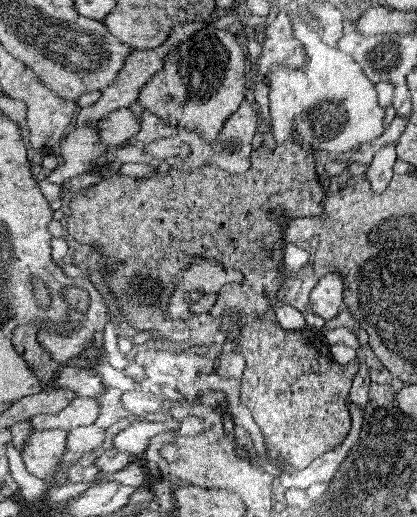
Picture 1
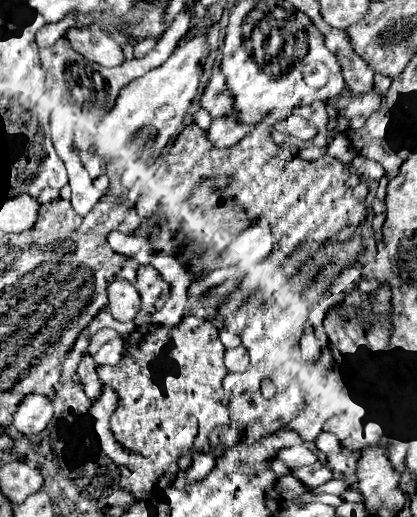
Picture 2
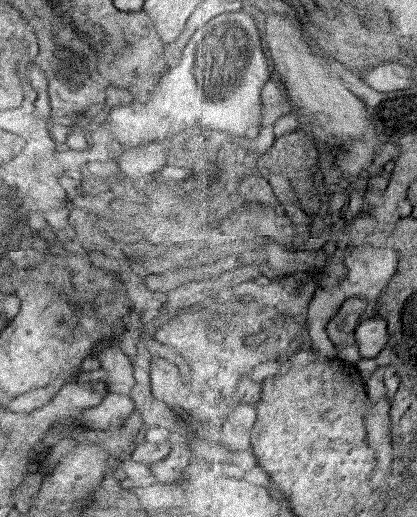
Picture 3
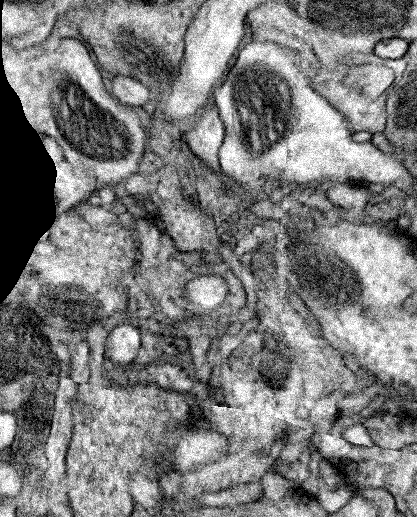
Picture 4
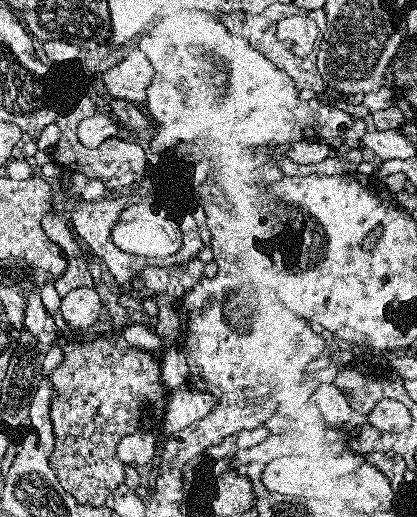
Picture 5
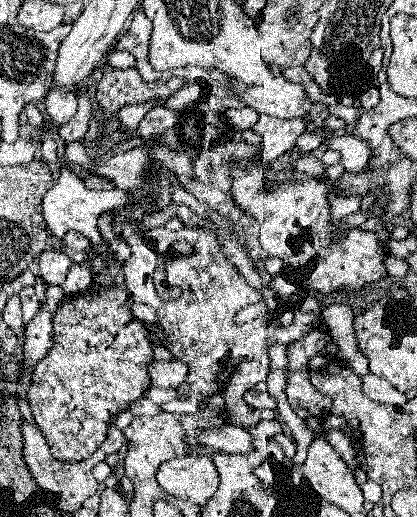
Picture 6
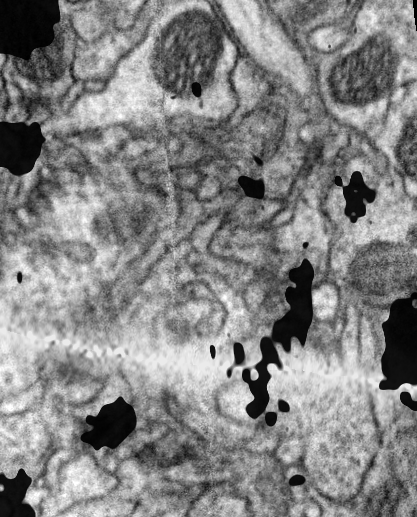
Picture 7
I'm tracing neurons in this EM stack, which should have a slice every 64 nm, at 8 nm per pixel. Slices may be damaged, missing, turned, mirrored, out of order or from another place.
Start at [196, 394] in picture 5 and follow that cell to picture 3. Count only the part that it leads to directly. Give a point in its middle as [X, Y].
[232, 437]

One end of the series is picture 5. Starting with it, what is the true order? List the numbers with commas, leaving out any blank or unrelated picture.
5, 4, 7, 6, 3, 2, 1

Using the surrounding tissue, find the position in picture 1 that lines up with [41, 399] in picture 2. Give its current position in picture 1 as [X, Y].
[409, 388]

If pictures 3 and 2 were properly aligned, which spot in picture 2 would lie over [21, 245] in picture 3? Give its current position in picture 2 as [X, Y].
[400, 298]

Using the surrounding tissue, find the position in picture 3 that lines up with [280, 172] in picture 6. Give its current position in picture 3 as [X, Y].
[126, 196]

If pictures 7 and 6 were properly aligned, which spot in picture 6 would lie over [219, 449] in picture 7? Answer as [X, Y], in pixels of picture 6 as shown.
[185, 413]

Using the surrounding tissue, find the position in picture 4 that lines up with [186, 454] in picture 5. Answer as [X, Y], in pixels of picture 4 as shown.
[186, 494]

